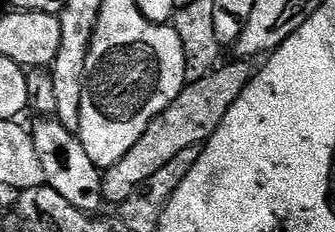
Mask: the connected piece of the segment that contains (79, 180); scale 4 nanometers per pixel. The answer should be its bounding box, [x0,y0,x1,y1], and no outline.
[29,120,105,216]

